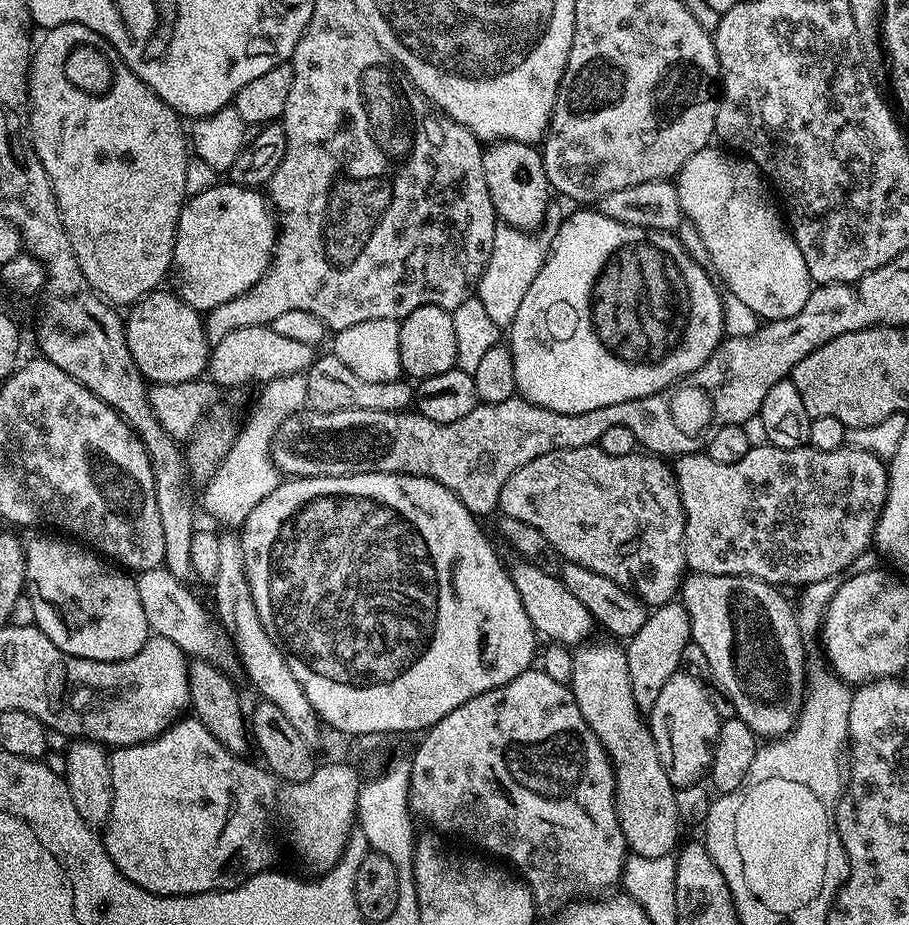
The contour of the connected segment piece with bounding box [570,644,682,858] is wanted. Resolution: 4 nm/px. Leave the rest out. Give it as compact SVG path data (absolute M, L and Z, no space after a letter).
M616 644L584 647L573 651L574 674L570 687L582 718L586 718L586 726L594 730L616 769L616 813L629 853L642 858L671 856L677 851L682 831L676 789L670 778L666 778L666 770L662 770L651 727L634 702L627 651Z

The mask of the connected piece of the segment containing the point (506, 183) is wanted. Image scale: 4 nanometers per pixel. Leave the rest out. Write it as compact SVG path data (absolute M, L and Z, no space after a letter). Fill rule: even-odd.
M517 140L489 143L484 148L482 170L486 170L486 190L490 190L490 202L494 202L497 217L515 228L536 229L548 212L550 197L541 149Z

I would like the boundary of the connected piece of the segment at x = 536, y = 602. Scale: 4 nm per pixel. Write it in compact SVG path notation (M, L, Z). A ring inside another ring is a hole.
M516 562L516 565L511 565L510 575L514 582L514 590L518 590L518 598L522 598L522 606L526 606L526 614L530 614L530 622L541 637L548 636L544 638L569 646L576 646L585 641L582 639L591 628L594 628L592 615L588 613L586 606L582 606L582 602L578 602L578 598L574 598L574 594L570 594L570 590L566 590L564 581L559 575L553 574L547 568L539 568L534 562Z

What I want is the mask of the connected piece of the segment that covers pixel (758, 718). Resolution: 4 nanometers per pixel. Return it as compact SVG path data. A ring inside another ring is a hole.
M688 574L683 577L678 593L690 618L691 643L702 646L706 654L711 679L720 683L719 691L730 698L736 711L735 719L746 722L760 738L779 738L791 732L800 709L804 707L804 644L796 621L796 608L784 601L775 584L755 580L752 576L715 576L714 574Z

